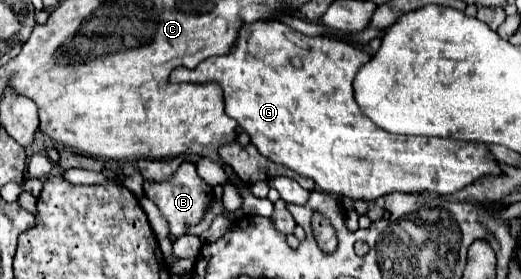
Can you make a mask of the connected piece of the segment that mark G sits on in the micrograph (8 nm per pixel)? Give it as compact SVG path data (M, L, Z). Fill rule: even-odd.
M255 21L241 25L227 55L209 57L195 69L177 67L171 73L169 83L219 83L225 97L225 113L235 119L243 131L247 131L259 153L273 163L281 163L295 173L313 179L325 193L369 201L389 195L391 191L435 191L439 195L449 195L473 183L481 175L501 171L485 145L443 137L391 135L371 123L371 119L367 119L355 103L351 87L355 73L365 61L369 61L369 55L347 41L307 37L281 21ZM293 59L303 61L301 69L295 69Z

